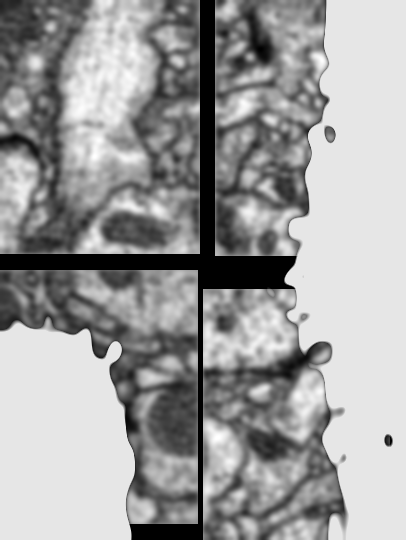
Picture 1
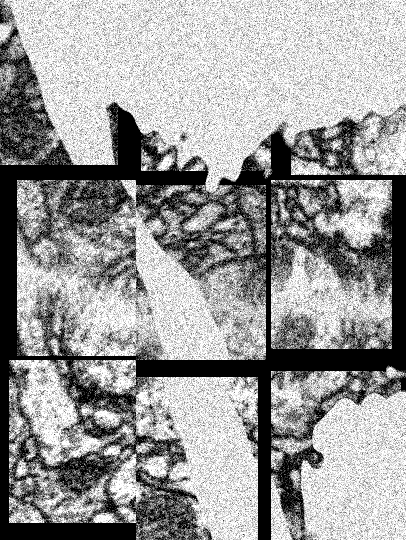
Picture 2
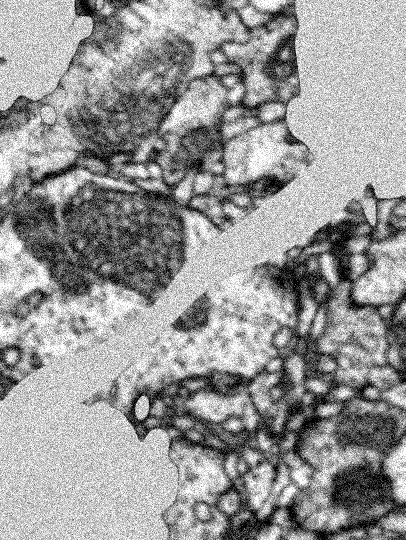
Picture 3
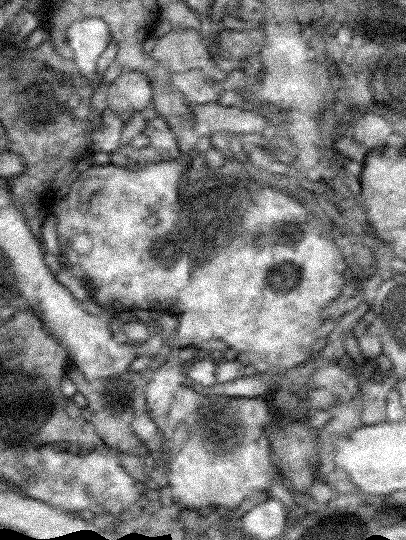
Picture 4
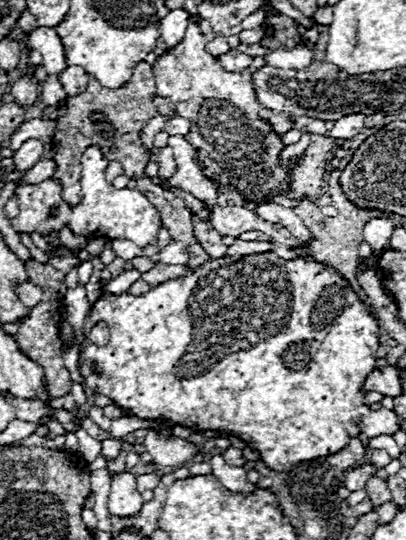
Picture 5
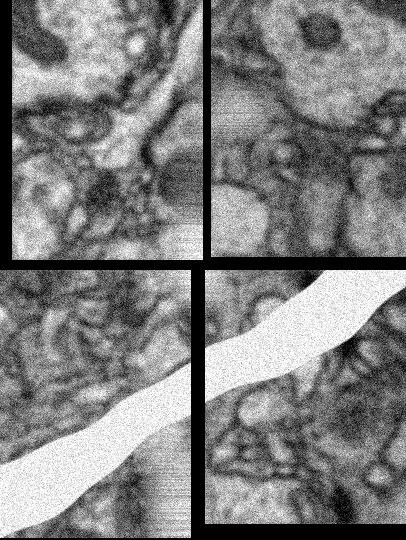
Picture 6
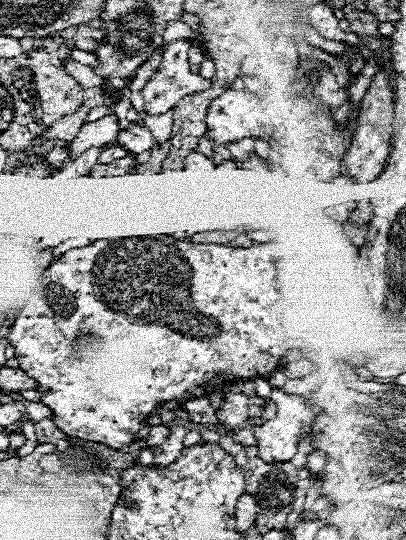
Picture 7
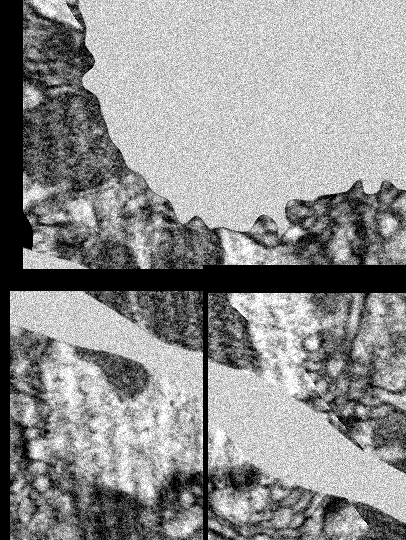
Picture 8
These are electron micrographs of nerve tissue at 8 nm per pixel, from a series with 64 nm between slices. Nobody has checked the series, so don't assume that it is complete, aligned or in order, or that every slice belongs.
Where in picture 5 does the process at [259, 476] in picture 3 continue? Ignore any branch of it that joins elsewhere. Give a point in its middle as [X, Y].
[123, 501]

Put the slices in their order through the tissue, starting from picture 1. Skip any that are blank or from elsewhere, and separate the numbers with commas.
1, 2, 4, 6, 7, 5, 8, 3

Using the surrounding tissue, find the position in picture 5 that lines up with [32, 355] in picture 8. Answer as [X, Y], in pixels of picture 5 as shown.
[388, 318]

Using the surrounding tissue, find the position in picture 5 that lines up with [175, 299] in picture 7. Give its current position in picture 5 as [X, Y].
[207, 335]

